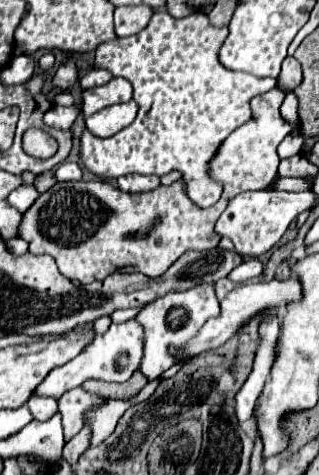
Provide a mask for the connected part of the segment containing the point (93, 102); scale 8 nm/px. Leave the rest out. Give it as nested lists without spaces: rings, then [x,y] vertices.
[[[119,77],[111,79],[105,85],[83,91],[83,115],[89,117],[89,115],[101,111],[103,107],[131,101],[131,97],[133,97],[133,89],[131,89],[129,81],[119,79]]]

